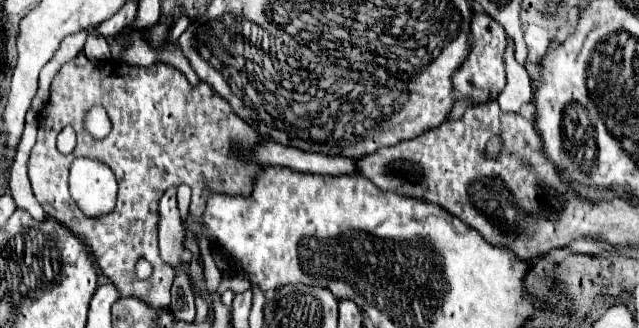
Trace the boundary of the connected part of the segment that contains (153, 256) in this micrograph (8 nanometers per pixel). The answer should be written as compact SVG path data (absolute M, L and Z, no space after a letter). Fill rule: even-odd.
M81 52L71 62L63 64L63 68L57 72L53 80L51 92L53 94L51 94L49 104L39 114L37 144L33 146L31 160L29 160L29 178L31 178L35 198L39 200L47 216L59 220L71 232L77 232L79 238L87 242L101 270L105 272L109 280L115 282L123 298L137 298L155 310L167 310L167 304L171 302L169 290L173 284L173 268L165 264L159 256L159 246L157 246L157 216L159 216L157 202L159 198L163 196L167 188L187 184L193 190L191 212L195 214L195 218L201 218L203 204L207 202L211 194L247 196L251 192L251 182L259 166L247 166L247 164L237 162L237 158L231 152L231 146L237 144L241 148L251 148L259 142L259 134L249 124L245 124L241 118L237 118L237 114L227 104L227 100L221 100L221 96L213 88L209 88L205 82L201 82L201 86L191 86L189 80L177 68L173 68L171 64L163 64L163 62L133 70L133 66L121 66L121 62L111 58L111 62L105 62L105 66L93 66ZM93 104L101 104L111 118L113 128L105 140L91 138L89 132L83 128L83 116ZM65 126L73 126L77 134L77 146L67 156L63 156L55 146L57 134ZM79 156L91 158L91 160L107 160L107 166L113 170L117 184L119 184L117 204L113 212L105 216L89 218L79 210L79 206L71 198L69 166ZM139 258L147 258L149 264L153 266L153 276L147 280L135 278L135 262Z

